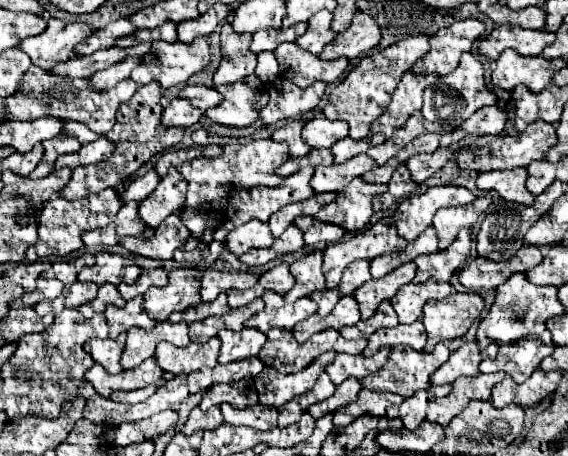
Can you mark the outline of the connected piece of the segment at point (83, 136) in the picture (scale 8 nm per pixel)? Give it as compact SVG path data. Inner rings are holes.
M65 122L65 126L63 126L61 132L67 132L67 134L71 134L71 136L75 136L77 140L81 140L81 144L87 144L87 142L99 138L97 134L89 132L89 128L85 128L83 124L73 124L73 122Z

